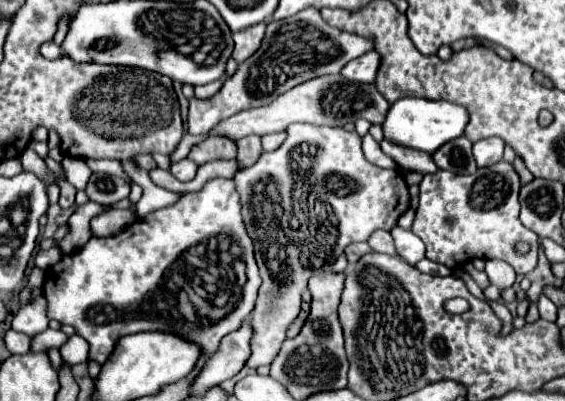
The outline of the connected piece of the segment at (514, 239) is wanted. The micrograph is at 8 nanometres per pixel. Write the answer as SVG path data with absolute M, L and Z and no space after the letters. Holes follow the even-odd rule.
M506 161L478 169L478 173L472 175L456 175L450 171L424 175L412 231L426 243L426 257L450 269L474 259L502 259L512 265L518 275L526 275L536 267L538 235L518 219L518 191L520 179ZM518 243L528 243L530 251L518 251Z

